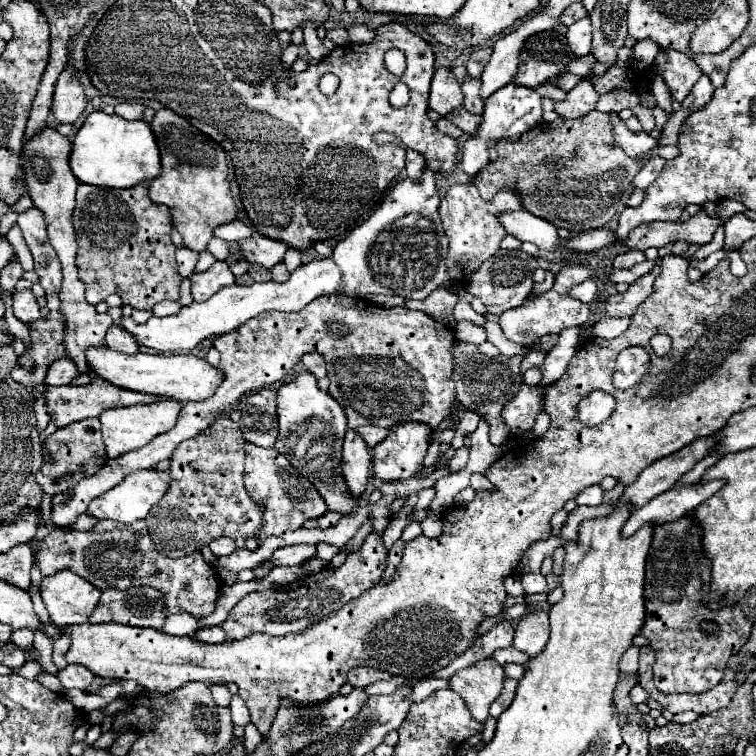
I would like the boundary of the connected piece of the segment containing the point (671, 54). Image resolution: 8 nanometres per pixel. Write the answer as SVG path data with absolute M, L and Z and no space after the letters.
M664 49L664 53L666 53L668 61L662 67L662 79L668 85L672 99L682 103L688 97L694 83L702 77L702 71L684 53L678 53L674 49Z

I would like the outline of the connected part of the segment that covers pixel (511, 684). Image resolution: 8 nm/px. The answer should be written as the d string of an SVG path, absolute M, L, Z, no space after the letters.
M504 679L504 687L502 687L502 693L498 695L498 699L492 703L492 707L490 707L490 715L492 717L500 717L500 713L502 711L506 711L508 707L510 707L510 703L512 703L512 699L514 699L514 693L516 693L516 685L518 685L518 681L514 681L514 679Z

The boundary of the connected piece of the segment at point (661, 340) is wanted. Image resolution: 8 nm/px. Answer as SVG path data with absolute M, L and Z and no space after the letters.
M664 333L654 335L654 337L650 339L650 347L652 347L652 351L654 351L658 357L664 357L664 355L670 351L670 347L672 347L672 339L670 339L668 335L664 335Z

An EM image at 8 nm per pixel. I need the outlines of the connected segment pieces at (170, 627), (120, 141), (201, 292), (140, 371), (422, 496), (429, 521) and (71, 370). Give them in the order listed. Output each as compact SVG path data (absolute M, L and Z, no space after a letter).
M180 613L180 615L168 615L160 631L166 635L190 635L196 627L198 627L196 617L188 613Z
M92 111L74 137L70 151L70 169L80 183L128 189L138 181L150 181L160 175L160 151L154 133L144 121L126 121L118 115Z
M216 261L208 271L194 273L190 277L190 283L192 283L192 299L194 301L208 301L220 287L232 285L234 279L236 277L232 275L228 263Z
M104 345L102 349L86 349L86 363L90 365L92 373L106 379L108 383L114 383L116 387L174 399L178 403L208 399L222 383L220 369L208 365L206 359L194 355L156 355L144 351L138 351L136 355L126 355Z
M430 487L430 489L422 489L422 491L418 493L418 503L416 503L414 511L422 511L422 509L428 509L430 501L434 499L434 495L436 495L436 489L434 489L434 487Z
M428 515L428 517L420 523L420 527L422 527L422 533L424 533L426 537L438 537L440 531L442 531L442 521L440 521L440 517L436 517L436 515Z
M68 357L58 359L50 365L46 375L46 385L70 385L78 377L78 367Z

